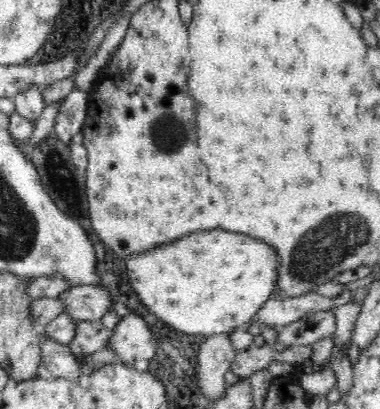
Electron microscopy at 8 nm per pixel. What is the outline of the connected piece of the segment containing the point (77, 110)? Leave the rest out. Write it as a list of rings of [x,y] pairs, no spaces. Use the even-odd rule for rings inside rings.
[[[74,89],[62,102],[53,129],[56,136],[66,145],[70,145],[72,138],[84,127],[87,112],[86,97],[87,93]]]

